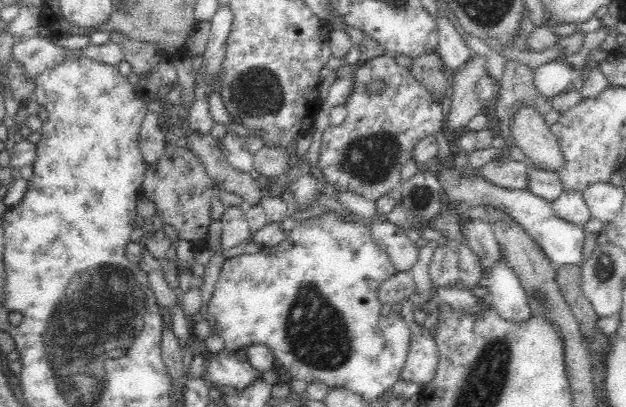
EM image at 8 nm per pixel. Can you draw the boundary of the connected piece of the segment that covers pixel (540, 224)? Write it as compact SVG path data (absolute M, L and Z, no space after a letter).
M450 161L437 169L437 178L442 185L448 207L464 202L464 204L470 204L472 207L487 204L499 208L500 211L507 212L542 249L544 257L550 261L552 269L558 270L562 264L580 265L584 262L584 237L587 234L584 230L585 227L560 218L554 212L550 201L536 196L529 189L512 190L496 186L485 179L483 180L479 172L470 176L470 178L460 176L460 170L451 168L449 163Z

